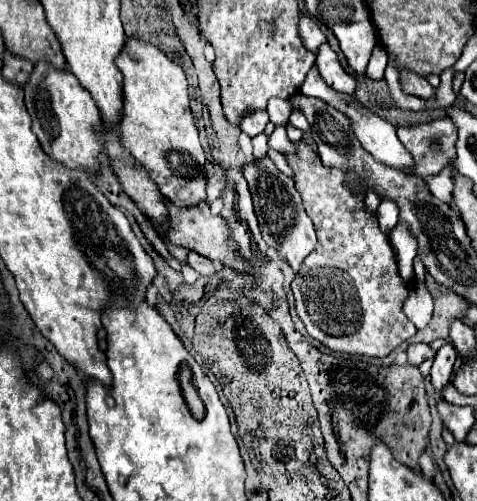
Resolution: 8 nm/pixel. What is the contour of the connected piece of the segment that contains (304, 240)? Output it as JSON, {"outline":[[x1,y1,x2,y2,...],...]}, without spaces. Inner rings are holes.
{"outline":[[268,155,262,159,248,161,244,165,244,177,246,177,250,193,252,193,254,211,258,215,264,241,270,247,274,247,278,253,286,255,290,267,294,271,298,271,302,261,306,259,306,255,316,247,316,231,302,207,300,193,294,189,294,181,288,175,284,175]]}

